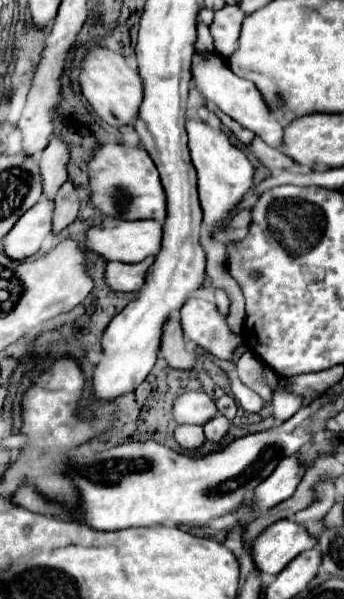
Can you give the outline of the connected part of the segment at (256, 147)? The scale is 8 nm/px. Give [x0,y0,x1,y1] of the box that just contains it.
[251,136,293,170]

